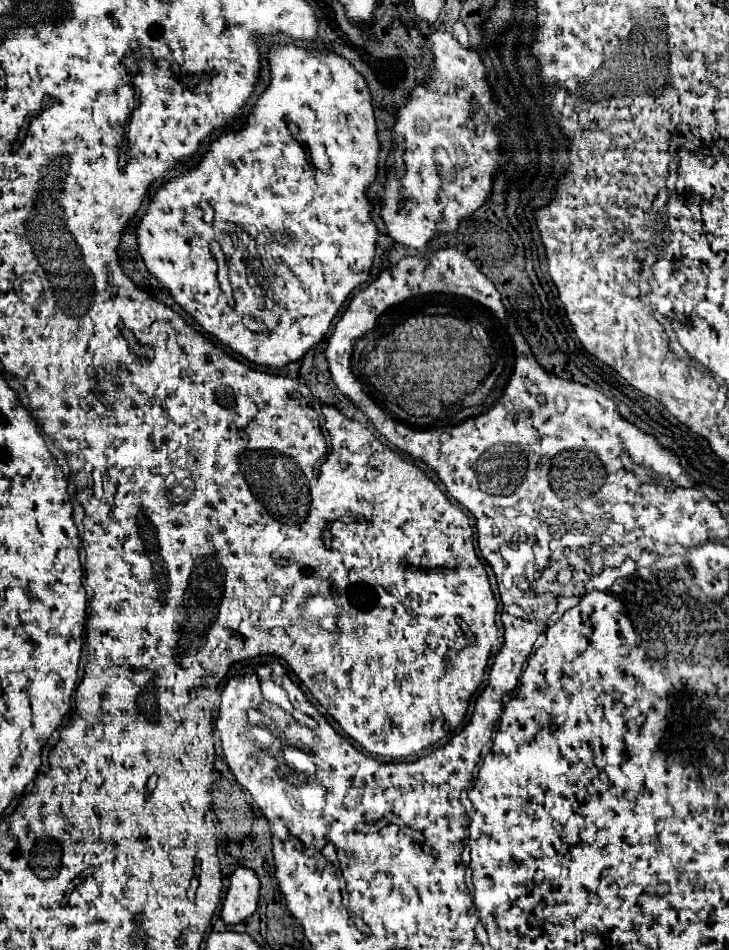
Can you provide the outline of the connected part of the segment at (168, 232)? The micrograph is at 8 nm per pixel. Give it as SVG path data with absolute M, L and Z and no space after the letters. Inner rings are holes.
M274 44L274 46L270 46L270 54L268 54L268 60L270 60L270 86L268 86L268 90L258 98L258 102L256 102L256 106L254 106L254 110L252 110L252 114L248 116L248 122L246 122L246 126L240 130L240 132L228 132L228 134L222 134L220 138L216 138L214 142L212 142L212 146L210 146L210 150L204 154L204 158L200 160L197 165L188 171L188 173L184 173L184 176L178 176L178 178L174 178L174 180L170 180L170 182L166 182L160 190L158 190L158 194L156 194L156 198L150 202L150 208L146 210L146 214L144 214L144 218L142 218L142 222L140 222L140 226L138 226L138 250L142 250L142 258L144 258L144 262L146 262L146 266L150 268L150 272L162 282L162 286L164 288L168 288L170 292L172 292L172 296L174 296L174 300L206 330L206 332L210 332L212 336L216 336L220 342L224 342L226 346L230 346L234 352L238 352L238 354L242 354L244 358L248 358L248 360L252 360L252 362L256 362L256 364L264 364L264 366L272 366L272 368L282 368L282 366L286 366L286 364L290 364L290 362L294 362L294 360L298 360L298 358L302 358L314 344L318 344L322 338L324 338L324 334L328 332L328 328L330 328L330 324L332 324L332 318L336 316L336 312L344 306L344 302L348 300L348 296L350 296L350 292L356 288L356 286L360 286L360 284L364 284L364 282L368 282L370 280L370 268L372 268L372 260L374 260L374 252L376 252L376 240L378 240L378 236L380 236L380 232L378 232L378 228L376 228L376 224L374 224L374 220L372 220L372 210L374 210L374 206L372 206L372 200L370 200L370 196L368 196L368 188L370 188L370 184L376 180L376 176L378 176L378 152L380 152L380 142L378 142L378 136L376 136L376 122L374 122L374 110L372 110L372 102L370 102L370 90L366 88L366 82L362 80L362 76L358 76L358 72L354 70L354 66L348 62L348 60L344 60L342 56L336 56L336 54L320 54L320 52L310 52L310 50L304 50L304 48L298 48L298 46L292 46L292 44L288 44L288 46L278 46L278 44ZM212 185L212 196L203 195L202 191L205 191L203 188ZM205 198L207 201L210 201L210 206L214 208L214 222L212 222L212 228L214 228L214 236L218 236L218 242L220 242L220 246L222 246L222 250L224 250L224 254L226 254L226 258L228 258L228 264L230 264L230 284L232 284L232 290L234 290L234 300L236 300L236 304L234 304L234 310L236 310L236 314L240 314L240 318L244 316L244 314L250 314L250 316L254 316L258 322L262 322L262 324L266 324L268 326L268 332L266 334L256 334L256 332L250 332L248 328L244 328L244 324L242 324L242 320L240 318L232 318L232 314L234 314L234 310L226 304L226 296L224 296L224 292L220 290L220 284L218 284L218 280L216 280L216 258L214 258L214 254L210 252L210 236L212 236L212 228L210 228L210 224L208 222L204 222L204 212L202 212L202 206L200 206L200 200Z

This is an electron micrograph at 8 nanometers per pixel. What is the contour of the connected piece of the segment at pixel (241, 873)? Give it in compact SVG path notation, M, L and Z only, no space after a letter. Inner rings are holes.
M244 866L236 868L234 874L230 876L230 888L220 914L222 920L226 924L238 924L252 916L258 908L258 890L260 880L256 872Z

